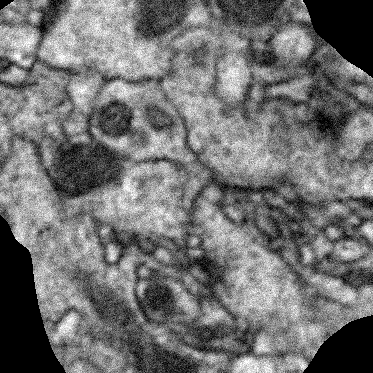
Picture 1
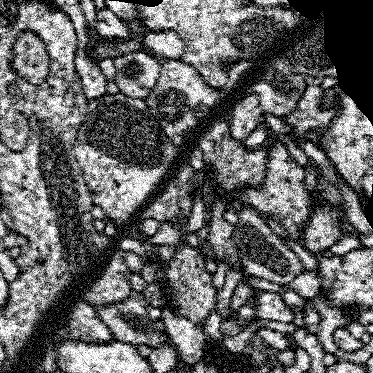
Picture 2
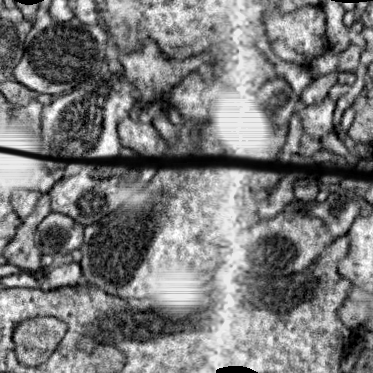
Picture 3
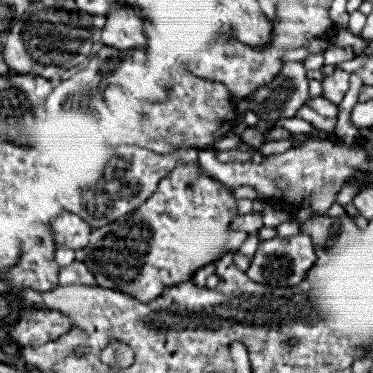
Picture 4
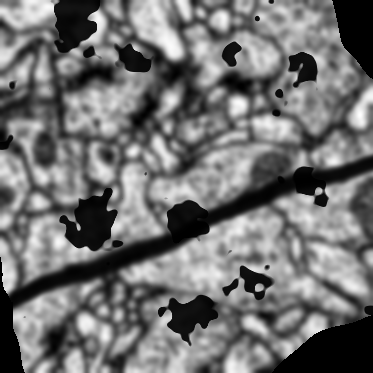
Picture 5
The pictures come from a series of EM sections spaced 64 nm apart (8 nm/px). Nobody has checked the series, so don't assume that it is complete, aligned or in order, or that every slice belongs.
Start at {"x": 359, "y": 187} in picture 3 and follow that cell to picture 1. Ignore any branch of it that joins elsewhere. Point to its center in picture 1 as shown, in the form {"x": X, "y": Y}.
{"x": 214, "y": 328}

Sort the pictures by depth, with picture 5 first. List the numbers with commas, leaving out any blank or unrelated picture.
5, 1, 4, 2, 3

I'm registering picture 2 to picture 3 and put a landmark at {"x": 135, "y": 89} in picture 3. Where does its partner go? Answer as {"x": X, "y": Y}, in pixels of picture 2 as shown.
{"x": 281, "y": 110}

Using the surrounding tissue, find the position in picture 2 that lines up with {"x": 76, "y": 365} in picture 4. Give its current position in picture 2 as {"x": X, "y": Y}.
{"x": 0, "y": 91}

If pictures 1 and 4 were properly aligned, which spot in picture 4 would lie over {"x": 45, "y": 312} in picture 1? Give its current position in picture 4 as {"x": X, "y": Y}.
{"x": 218, "y": 366}

